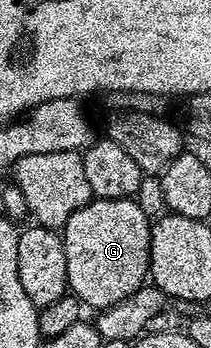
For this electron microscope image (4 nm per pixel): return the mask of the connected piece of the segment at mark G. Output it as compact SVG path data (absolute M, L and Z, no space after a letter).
M92 199L64 224L61 235L68 289L85 304L102 310L144 286L150 273L151 220L134 199Z

